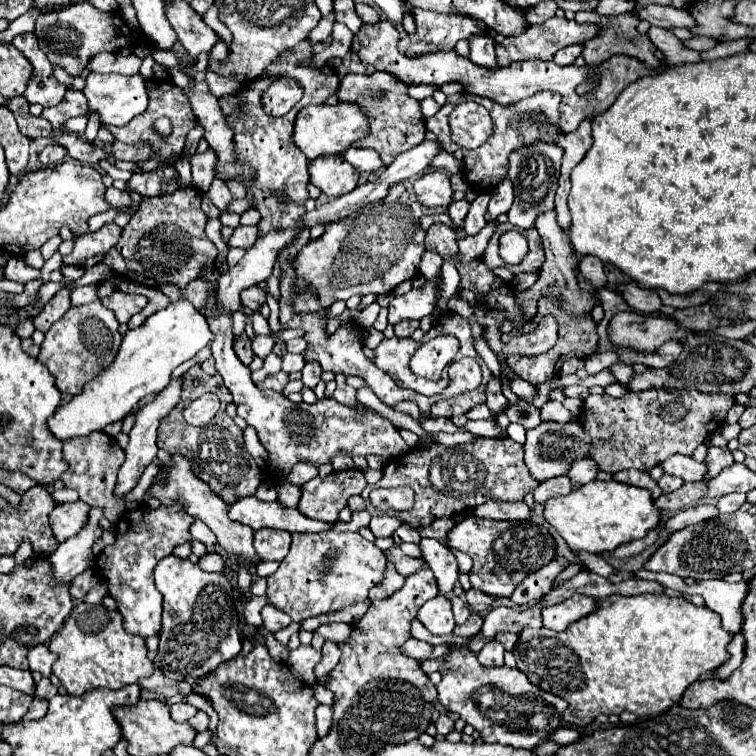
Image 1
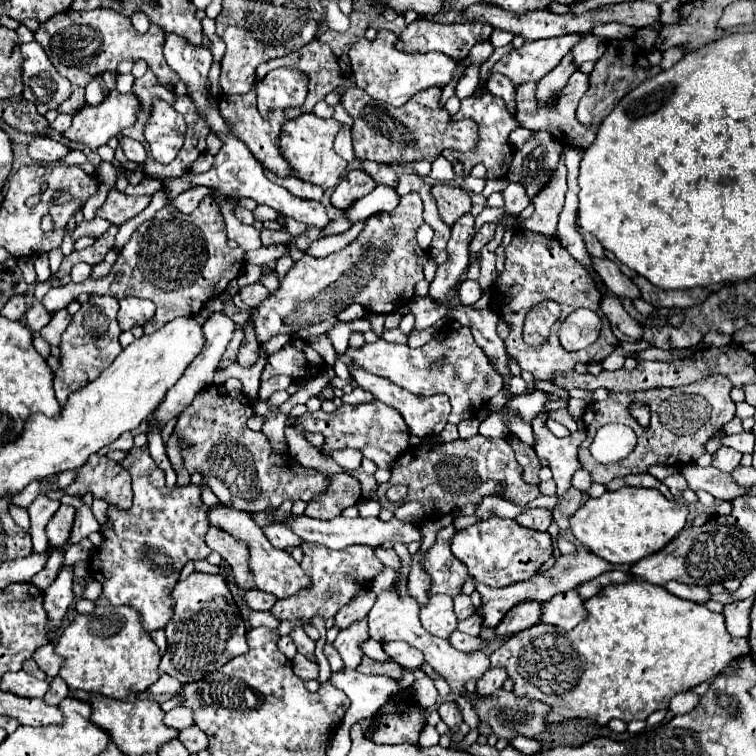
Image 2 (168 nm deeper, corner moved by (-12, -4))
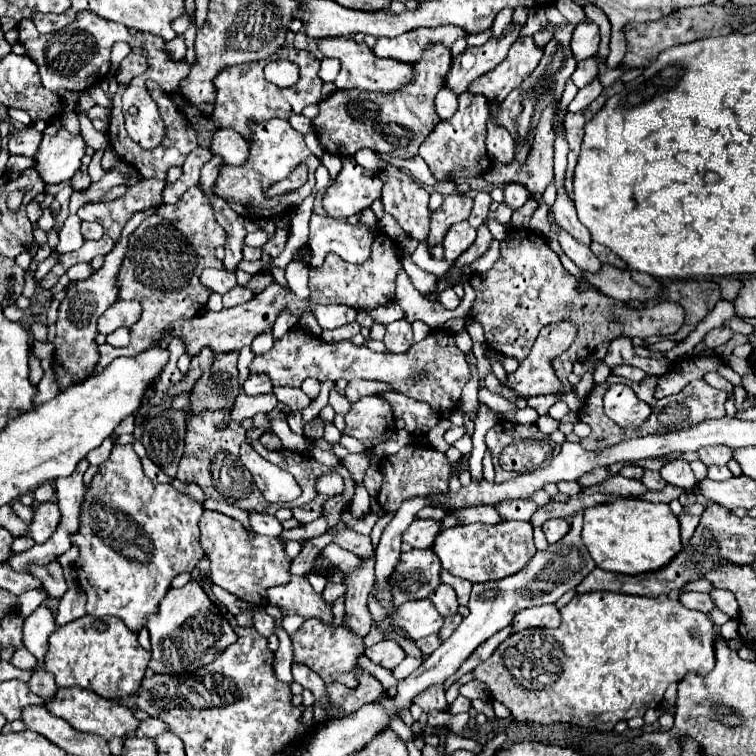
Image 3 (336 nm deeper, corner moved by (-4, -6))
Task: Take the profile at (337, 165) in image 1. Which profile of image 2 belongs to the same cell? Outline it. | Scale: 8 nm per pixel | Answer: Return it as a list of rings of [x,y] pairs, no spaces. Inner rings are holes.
[[[362,169],[348,171],[344,175],[344,179],[336,185],[336,189],[334,189],[332,197],[330,197],[330,203],[336,209],[346,211],[356,199],[368,195],[374,187],[376,187],[376,181],[366,171],[362,171]]]

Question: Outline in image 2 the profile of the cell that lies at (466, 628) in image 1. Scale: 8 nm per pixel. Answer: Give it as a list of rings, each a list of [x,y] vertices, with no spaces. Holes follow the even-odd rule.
[[[474,613],[472,617],[468,617],[464,621],[458,621],[458,631],[468,633],[472,637],[478,637],[480,635],[480,627],[482,627],[482,617],[478,613]]]

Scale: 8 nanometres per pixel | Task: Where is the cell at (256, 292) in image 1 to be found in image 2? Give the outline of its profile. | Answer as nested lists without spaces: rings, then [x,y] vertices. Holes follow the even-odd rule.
[[[252,283],[252,285],[246,285],[240,289],[240,301],[246,307],[258,307],[268,295],[270,295],[270,291],[262,283]]]

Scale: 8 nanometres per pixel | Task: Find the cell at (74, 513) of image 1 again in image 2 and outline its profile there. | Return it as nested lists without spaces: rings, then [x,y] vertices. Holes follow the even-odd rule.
[[[60,505],[60,509],[54,513],[50,523],[46,525],[46,535],[48,535],[50,545],[54,545],[54,547],[64,545],[66,539],[70,537],[72,523],[74,523],[74,507]]]

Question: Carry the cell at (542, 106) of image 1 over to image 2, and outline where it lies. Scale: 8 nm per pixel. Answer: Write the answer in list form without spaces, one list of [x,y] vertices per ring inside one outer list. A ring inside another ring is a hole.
[[[484,89],[480,97],[468,97],[468,99],[464,99],[460,111],[451,116],[453,121],[459,121],[464,118],[476,121],[476,125],[478,125],[478,143],[468,153],[458,153],[456,149],[444,149],[442,151],[442,155],[452,163],[454,173],[460,177],[460,171],[462,173],[470,173],[470,169],[476,163],[482,163],[486,167],[486,177],[488,179],[506,177],[506,173],[510,169],[510,163],[512,163],[512,145],[508,141],[508,135],[510,135],[510,131],[518,129],[518,123],[516,123],[514,115],[508,113],[508,109],[506,109],[506,105],[504,105],[504,101],[500,97],[496,97],[496,95],[492,95],[492,93],[488,93]]]

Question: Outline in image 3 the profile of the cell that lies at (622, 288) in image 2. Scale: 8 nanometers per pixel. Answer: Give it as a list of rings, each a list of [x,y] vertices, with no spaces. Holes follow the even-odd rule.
[[[560,231],[560,245],[562,251],[582,269],[588,273],[598,273],[600,271],[600,261],[598,257],[590,251],[590,247],[578,243],[574,237],[570,237],[566,231]]]

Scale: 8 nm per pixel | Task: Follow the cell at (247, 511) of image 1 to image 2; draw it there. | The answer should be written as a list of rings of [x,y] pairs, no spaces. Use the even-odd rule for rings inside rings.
[[[296,515],[288,521],[282,521],[284,525],[288,525],[302,541],[312,541],[312,543],[322,543],[330,549],[344,549],[350,545],[370,545],[370,547],[378,547],[384,541],[392,541],[392,543],[412,543],[412,541],[420,541],[420,527],[414,523],[406,523],[406,521],[398,521],[396,517],[392,517],[390,521],[382,521],[378,517],[356,517],[356,519],[346,519],[346,517],[336,517],[330,521],[322,521],[322,519],[312,519],[306,515]]]

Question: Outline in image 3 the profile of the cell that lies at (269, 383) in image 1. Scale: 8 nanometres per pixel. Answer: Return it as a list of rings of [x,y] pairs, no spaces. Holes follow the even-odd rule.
[[[252,375],[246,383],[244,383],[244,393],[246,395],[262,395],[262,393],[272,393],[274,385],[272,381],[268,381],[268,377],[264,375]]]

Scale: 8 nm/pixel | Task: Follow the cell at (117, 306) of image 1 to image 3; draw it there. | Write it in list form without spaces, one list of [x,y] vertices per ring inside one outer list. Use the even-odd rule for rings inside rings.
[[[116,301],[102,313],[98,321],[98,331],[108,335],[118,327],[132,327],[140,319],[140,313],[142,309],[138,301]]]

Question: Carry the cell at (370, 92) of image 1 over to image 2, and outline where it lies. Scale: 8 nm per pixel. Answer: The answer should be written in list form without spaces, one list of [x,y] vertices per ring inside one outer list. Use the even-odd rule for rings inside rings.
[[[350,87],[342,105],[354,119],[352,125],[352,145],[358,159],[370,159],[376,163],[392,161],[434,161],[442,149],[470,151],[476,145],[476,125],[474,121],[452,121],[446,107],[440,103],[440,87],[430,87],[428,91],[416,93],[406,105],[392,107],[388,103],[376,103],[376,99],[364,95],[358,87]]]

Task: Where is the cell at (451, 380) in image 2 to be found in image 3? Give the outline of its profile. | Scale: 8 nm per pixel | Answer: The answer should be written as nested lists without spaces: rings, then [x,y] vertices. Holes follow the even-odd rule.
[[[292,329],[288,331],[282,339],[274,341],[274,347],[264,353],[264,355],[256,355],[252,365],[250,365],[250,373],[252,375],[268,375],[270,381],[276,385],[276,387],[300,387],[302,381],[306,377],[314,377],[318,381],[338,381],[338,379],[346,379],[346,381],[354,381],[354,379],[370,379],[370,381],[382,381],[382,383],[388,383],[392,385],[396,391],[416,399],[416,401],[426,401],[430,403],[438,413],[442,411],[448,411],[448,409],[454,409],[458,407],[460,399],[462,399],[462,389],[464,385],[470,381],[470,375],[472,375],[472,367],[470,363],[466,361],[466,353],[462,353],[456,345],[456,337],[454,333],[450,331],[442,331],[442,329],[434,329],[426,339],[422,339],[420,343],[414,343],[408,353],[402,353],[402,355],[394,355],[390,351],[386,353],[376,353],[376,351],[370,351],[366,345],[354,345],[352,341],[338,341],[338,343],[326,343],[322,339],[316,339],[314,335],[306,333],[304,329]]]

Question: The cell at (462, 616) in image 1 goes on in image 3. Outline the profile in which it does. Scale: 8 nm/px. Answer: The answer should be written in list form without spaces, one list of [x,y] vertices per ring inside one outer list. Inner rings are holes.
[[[440,585],[436,589],[436,593],[432,593],[432,599],[430,599],[436,609],[448,617],[448,615],[456,615],[458,613],[458,599],[456,599],[456,593],[450,585]]]

